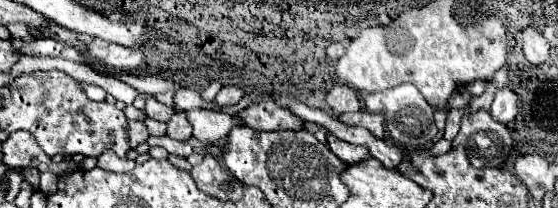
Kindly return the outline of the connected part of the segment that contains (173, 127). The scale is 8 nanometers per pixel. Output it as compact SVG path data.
M177 110L171 120L167 122L167 136L173 140L189 140L191 138L191 124L187 120L187 114Z

